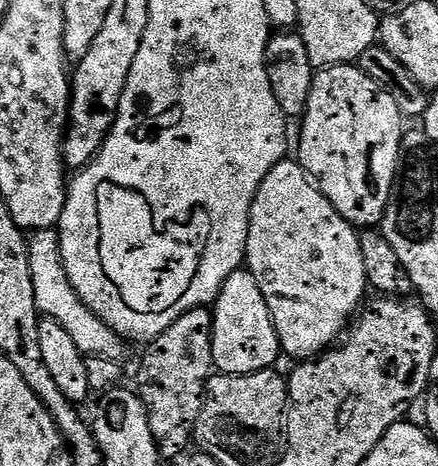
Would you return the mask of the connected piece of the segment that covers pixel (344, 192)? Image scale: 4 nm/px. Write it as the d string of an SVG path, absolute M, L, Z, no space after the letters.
M338 64L336 68L316 71L313 90L301 117L303 129L299 132L299 165L306 170L325 198L345 219L359 230L375 230L383 223L387 207L392 202L401 172L401 153L405 135L403 111L389 98L373 78L369 78L355 64Z

